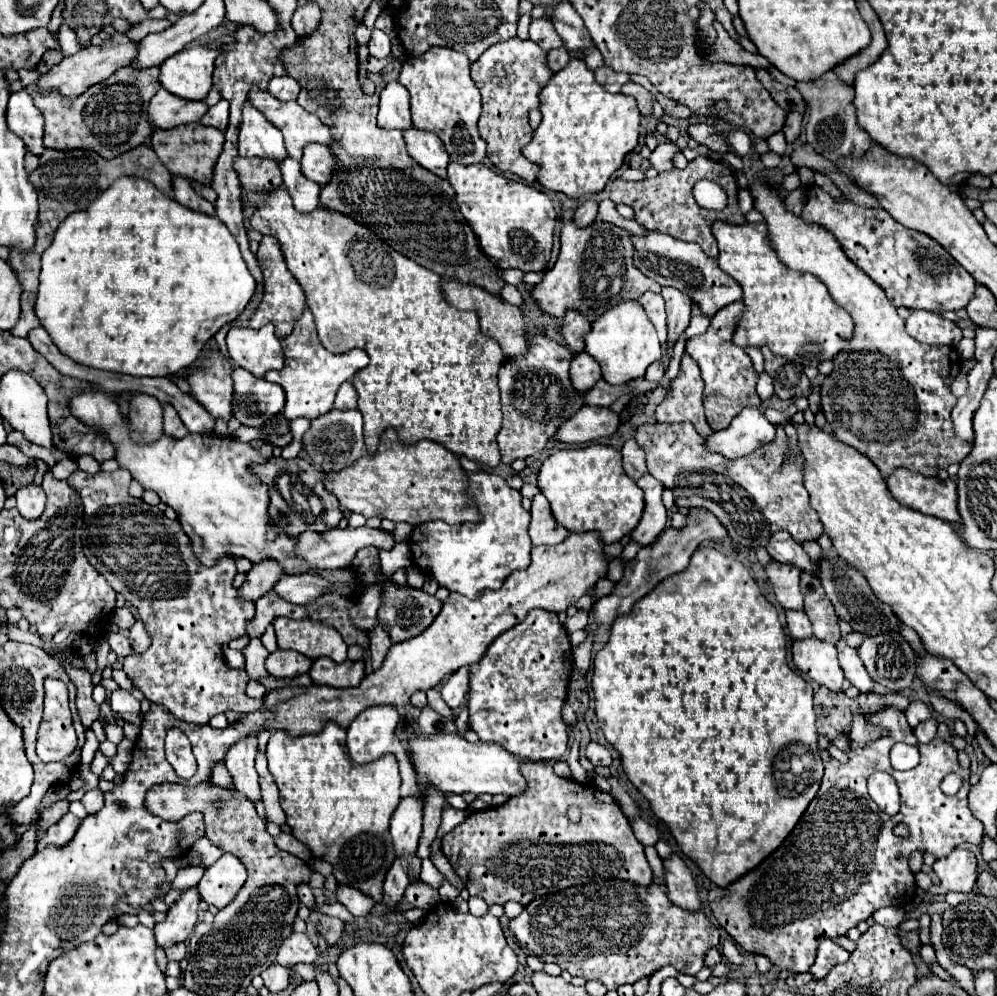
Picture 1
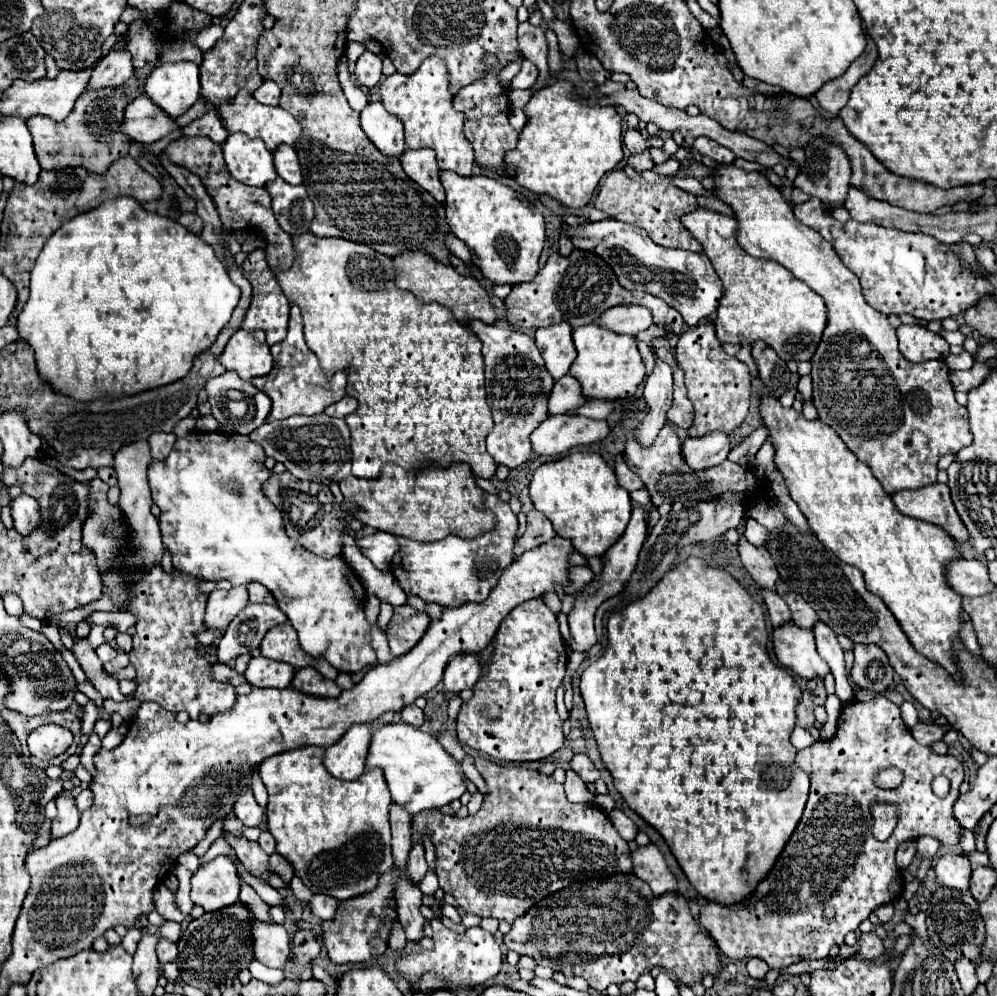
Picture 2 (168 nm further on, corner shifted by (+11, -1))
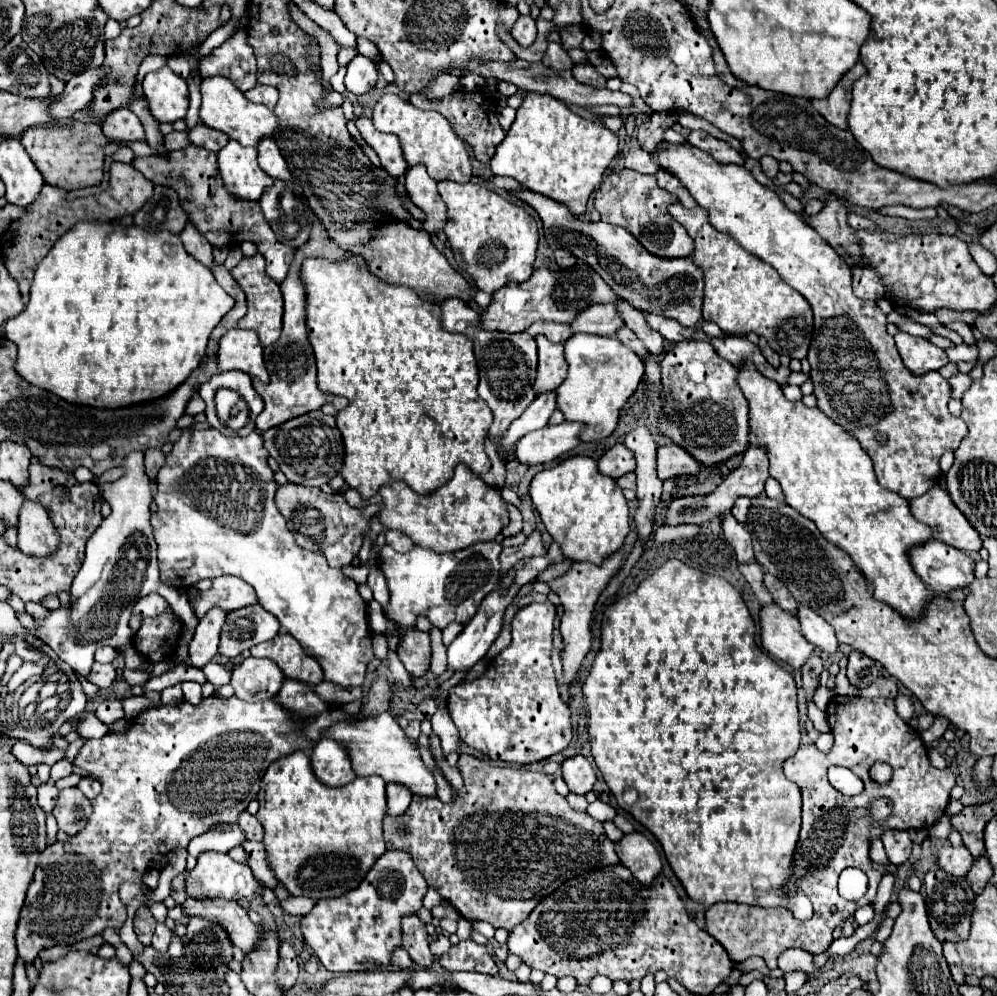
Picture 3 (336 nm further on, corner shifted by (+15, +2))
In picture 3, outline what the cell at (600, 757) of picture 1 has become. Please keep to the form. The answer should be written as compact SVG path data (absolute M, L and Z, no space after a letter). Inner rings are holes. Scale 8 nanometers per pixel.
M573 756L573 758L567 758L561 766L563 770L563 780L567 782L569 790L573 794L587 794L593 790L593 784L595 784L595 772L593 772L593 766L589 764L587 758L583 756Z

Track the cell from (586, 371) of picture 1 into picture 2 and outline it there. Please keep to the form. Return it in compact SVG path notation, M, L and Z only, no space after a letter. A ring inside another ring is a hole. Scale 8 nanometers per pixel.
M565 375L561 377L551 395L549 395L549 415L557 415L557 413L569 413L577 407L581 407L585 403L585 395L581 391L581 383L577 377L573 375Z

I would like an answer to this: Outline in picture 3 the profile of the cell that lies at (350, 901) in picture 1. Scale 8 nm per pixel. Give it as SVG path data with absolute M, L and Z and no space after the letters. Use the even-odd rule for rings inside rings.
M289 896L289 898L281 900L279 904L281 904L283 912L289 916L305 916L315 906L315 902L311 898L295 898L295 896Z

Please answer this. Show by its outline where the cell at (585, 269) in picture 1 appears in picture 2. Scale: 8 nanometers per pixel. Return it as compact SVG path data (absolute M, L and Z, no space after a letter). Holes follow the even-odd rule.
M573 249L569 257L563 257L559 251L551 253L547 259L545 267L537 273L537 277L529 283L519 283L513 285L513 291L505 297L507 303L507 319L509 323L517 327L551 327L561 323L563 319L573 327L589 325L595 319L601 317L607 309L615 305L645 305L651 309L653 319L657 325L667 325L669 331L679 333L683 327L681 315L671 309L665 301L657 299L651 293L641 293L641 291L629 291L619 285L613 269L595 253L583 251L583 249Z

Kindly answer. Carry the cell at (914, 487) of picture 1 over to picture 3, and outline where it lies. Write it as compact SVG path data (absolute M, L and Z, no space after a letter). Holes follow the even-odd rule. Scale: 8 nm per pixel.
M933 486L933 490L927 490L923 496L911 500L911 512L919 522L931 526L933 534L941 542L963 552L981 550L981 536L963 518L949 494L939 486Z

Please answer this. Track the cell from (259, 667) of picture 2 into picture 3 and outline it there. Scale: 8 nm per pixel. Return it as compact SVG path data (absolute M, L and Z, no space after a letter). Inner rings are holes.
M249 656L231 672L229 684L233 686L237 698L245 702L261 702L275 698L283 680L285 676L277 670L275 662Z

